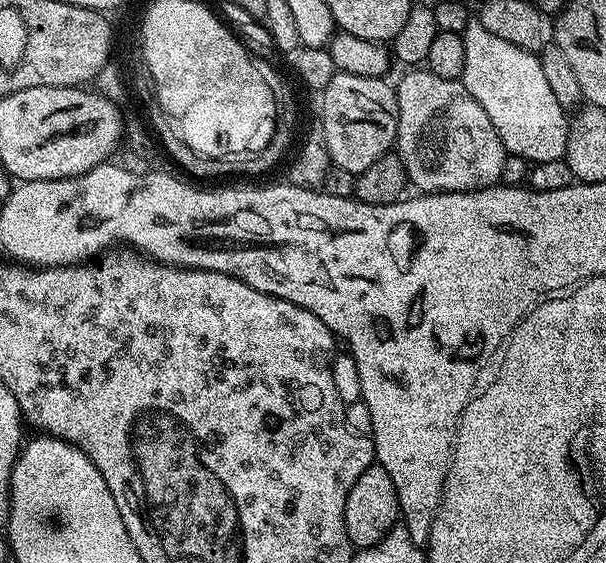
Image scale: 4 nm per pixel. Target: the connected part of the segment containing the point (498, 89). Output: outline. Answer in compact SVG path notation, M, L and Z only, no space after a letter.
M477 19L469 21L461 36L466 54L462 83L491 117L506 152L532 164L564 158L569 121L544 76L538 56L493 35Z

